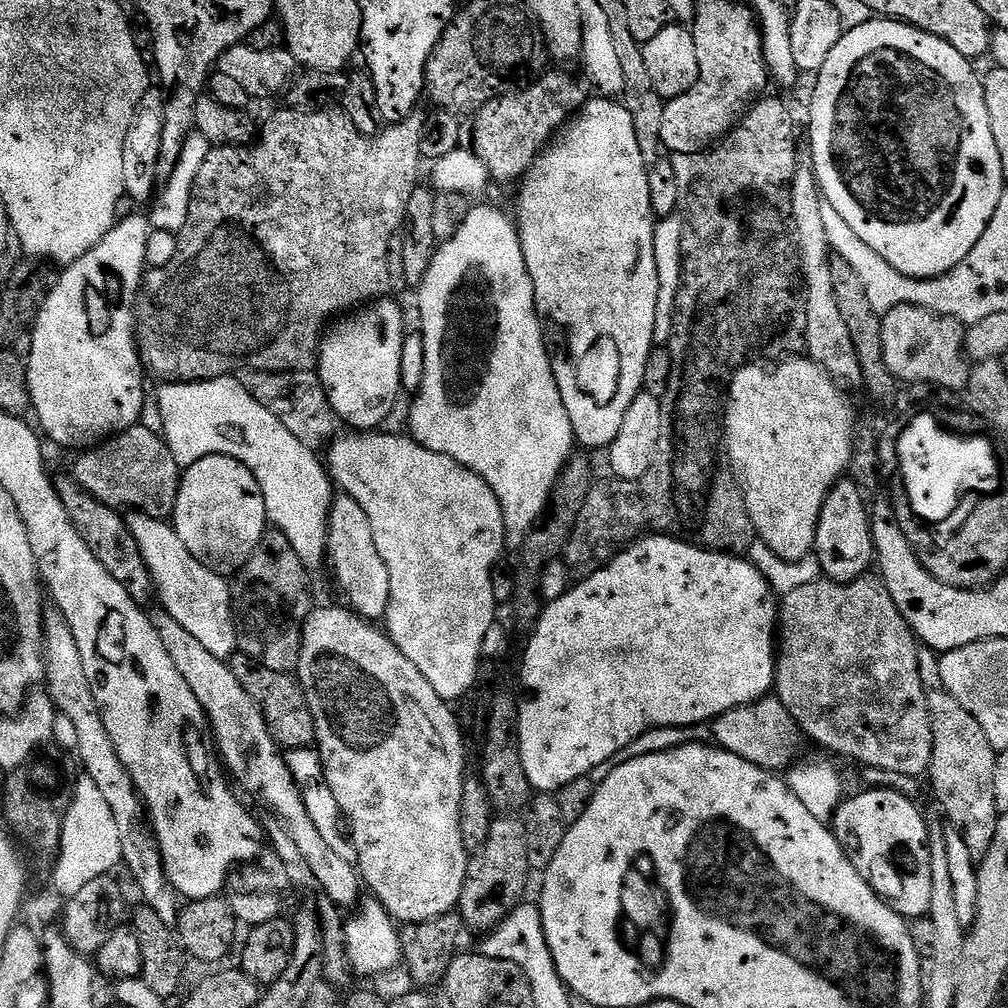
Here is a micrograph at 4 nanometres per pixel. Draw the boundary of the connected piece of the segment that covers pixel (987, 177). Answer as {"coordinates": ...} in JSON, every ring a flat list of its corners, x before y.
{"coordinates":[[868,18,865,24,852,28,841,35,838,46,830,50,830,58,821,66,815,77,816,89,812,92,812,113,808,116,808,132,812,135,812,169,816,172,816,182,820,185,823,199,846,221,846,226,854,230,874,254,886,258,894,270,903,276,913,276,915,280,931,280,945,276,951,268,959,268,962,261,974,250,978,238,986,230,1002,194,1006,191,1006,178,1002,174,1002,158,998,158,998,145,994,142,994,130,990,130,990,114,986,110,986,98,981,77,972,69,973,61,958,54,950,42,934,34,916,28,913,24,895,18]]}

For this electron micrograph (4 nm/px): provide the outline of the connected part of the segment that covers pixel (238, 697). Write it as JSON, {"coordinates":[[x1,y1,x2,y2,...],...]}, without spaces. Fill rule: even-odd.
{"coordinates":[[153,608,148,612,148,621,154,626,154,630,158,630,158,638,162,638,166,654,170,654,178,674,182,674,186,686,190,686,194,698,198,698,202,710,208,716,208,727,214,737,215,747,231,779,236,779,250,795,257,796,268,807,267,811,283,824,290,838,294,838,294,843,305,856,310,870,314,870,316,888,324,891,321,893,337,908,355,909,361,899,360,892,362,893,359,871,353,861,341,858,334,846,327,844,326,838,318,834,318,826,310,822,310,814,300,796,300,789,292,779,285,753,268,729,259,705,251,700,225,661,208,652,198,639,189,634,163,608]]}

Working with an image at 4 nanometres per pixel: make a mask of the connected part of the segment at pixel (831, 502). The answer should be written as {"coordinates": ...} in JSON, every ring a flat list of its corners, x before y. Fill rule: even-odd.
{"coordinates":[[844,478,829,490,822,506,814,555,820,564,821,573,837,584,848,584,858,579,874,564,870,508,867,503,864,505,863,495,865,493,859,484]]}

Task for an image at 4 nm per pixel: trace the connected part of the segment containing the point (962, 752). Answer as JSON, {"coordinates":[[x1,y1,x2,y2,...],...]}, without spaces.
{"coordinates":[[918,647,918,670,928,694,928,717,932,727,932,761,927,775,932,776,932,792,951,827,966,842,970,858,979,861,990,850,1002,813,994,802,994,766,997,753,986,742,986,734,974,717,943,688,940,656,930,648]]}

